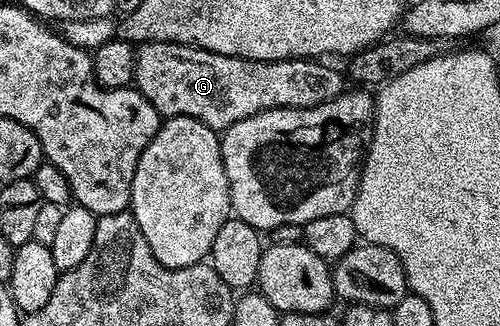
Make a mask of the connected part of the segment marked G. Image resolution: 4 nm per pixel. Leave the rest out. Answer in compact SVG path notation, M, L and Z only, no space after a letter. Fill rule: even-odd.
M149 42L138 45L135 53L134 87L149 101L160 117L188 116L205 122L205 126L225 130L253 114L261 114L274 108L312 108L329 102L345 91L345 76L342 71L330 68L330 63L319 58L301 60L246 60L225 54L213 54L191 44Z

